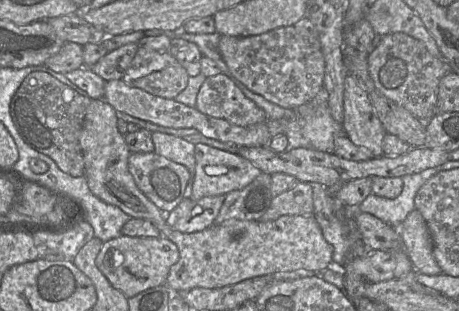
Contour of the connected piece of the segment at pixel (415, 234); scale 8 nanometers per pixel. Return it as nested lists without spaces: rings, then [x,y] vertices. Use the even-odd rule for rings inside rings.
[[[413,209],[399,226],[403,249],[414,270],[426,275],[442,273],[433,255],[433,245],[427,224],[417,209]]]

